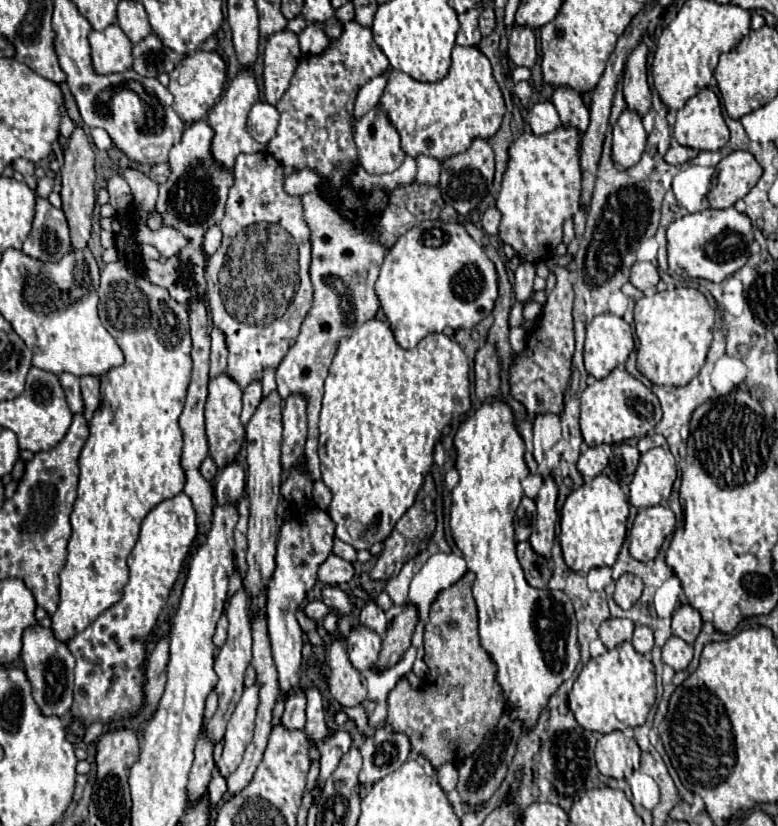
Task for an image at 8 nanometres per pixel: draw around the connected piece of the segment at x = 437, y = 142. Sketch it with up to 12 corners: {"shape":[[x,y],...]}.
{"shape":[[479,48],[433,84],[391,70],[377,106],[413,160],[493,138],[503,94]]}

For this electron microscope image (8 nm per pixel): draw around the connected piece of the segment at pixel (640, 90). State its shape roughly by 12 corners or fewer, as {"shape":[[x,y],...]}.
{"shape":[[645,40],[631,52],[625,104],[641,118],[651,110]]}

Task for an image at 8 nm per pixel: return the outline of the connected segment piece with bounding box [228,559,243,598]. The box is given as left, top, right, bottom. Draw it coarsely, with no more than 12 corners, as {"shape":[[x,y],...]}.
{"shape":[[237,561],[229,579],[228,597],[231,598],[243,584]]}

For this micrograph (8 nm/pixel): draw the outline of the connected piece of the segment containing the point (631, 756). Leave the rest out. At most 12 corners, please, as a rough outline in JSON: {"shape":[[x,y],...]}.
{"shape":[[617,730],[599,738],[603,776],[623,780],[639,768],[641,750]]}

